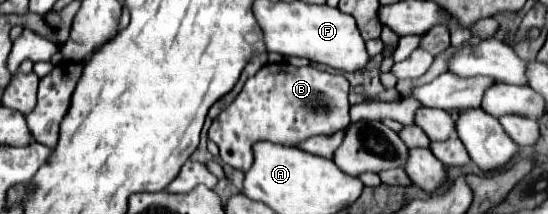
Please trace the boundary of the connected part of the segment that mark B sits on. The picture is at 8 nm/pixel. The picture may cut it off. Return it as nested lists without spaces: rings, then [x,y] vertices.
[[[268,63],[254,77],[250,77],[240,95],[212,121],[208,137],[220,147],[220,157],[234,169],[248,171],[252,165],[252,145],[258,141],[272,141],[280,145],[298,145],[312,135],[336,133],[348,127],[348,89],[350,83],[340,73],[328,73],[314,65],[292,67],[290,63]]]

